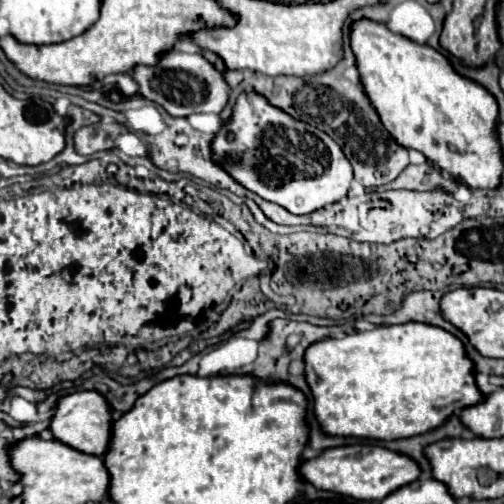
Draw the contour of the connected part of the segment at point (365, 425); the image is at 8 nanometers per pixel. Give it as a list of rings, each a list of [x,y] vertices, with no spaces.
[[[408,322],[408,324],[400,324],[400,326],[380,326],[372,332],[348,334],[342,340],[328,338],[328,340],[320,340],[320,342],[312,344],[306,350],[306,380],[314,392],[314,412],[318,416],[318,422],[320,422],[322,430],[330,436],[354,436],[354,438],[374,438],[374,440],[410,438],[410,436],[418,436],[418,434],[436,430],[436,426],[440,426],[440,422],[446,422],[454,412],[484,402],[484,394],[476,386],[476,370],[472,370],[472,360],[468,358],[462,340],[438,326],[428,326],[428,324],[420,324],[420,322]]]

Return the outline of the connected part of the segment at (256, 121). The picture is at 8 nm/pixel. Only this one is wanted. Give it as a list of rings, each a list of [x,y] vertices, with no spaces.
[[[254,92],[240,94],[230,122],[212,142],[212,152],[236,182],[292,214],[310,214],[338,202],[352,182],[352,164],[328,134],[290,118]]]

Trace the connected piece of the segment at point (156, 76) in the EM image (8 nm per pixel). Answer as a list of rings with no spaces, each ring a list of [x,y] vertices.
[[[166,52],[160,56],[156,66],[136,66],[132,70],[134,80],[140,86],[140,94],[166,108],[172,116],[190,116],[192,112],[212,112],[220,114],[228,104],[228,84],[202,54],[184,54],[184,52]]]

